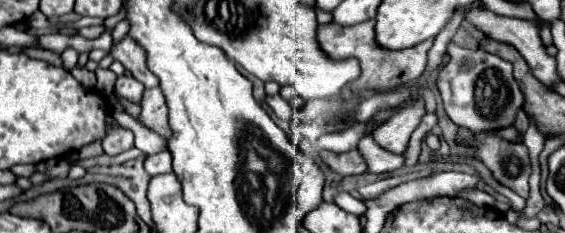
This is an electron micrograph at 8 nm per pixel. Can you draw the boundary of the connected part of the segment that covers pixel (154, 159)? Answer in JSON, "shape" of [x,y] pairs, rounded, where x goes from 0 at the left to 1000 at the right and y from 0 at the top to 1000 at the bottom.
{"shape":[[[290,644],[290,652],[280,652],[280,661],[258,670],[258,678],[255,678],[255,730],[258,730],[265,755],[301,738],[301,730],[304,730],[304,670],[301,670],[301,652]]]}

